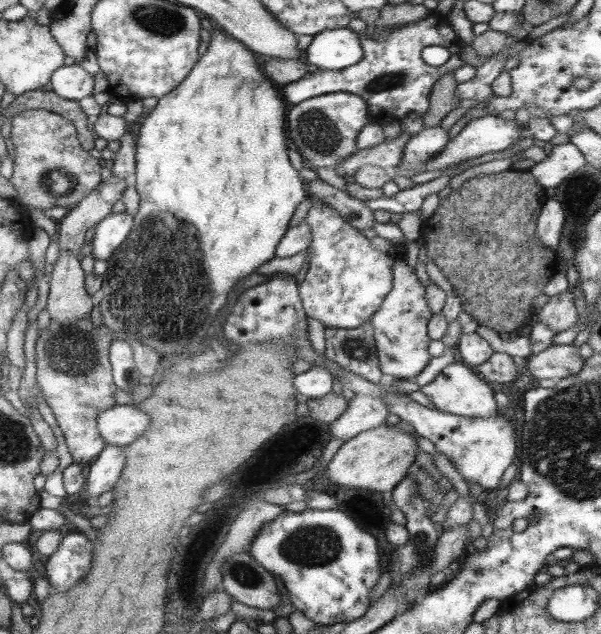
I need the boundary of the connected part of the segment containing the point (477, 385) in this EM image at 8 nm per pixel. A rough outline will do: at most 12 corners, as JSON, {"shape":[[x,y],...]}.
{"shape":[[461,362],[420,391],[435,409],[484,418],[498,413],[493,387]]}

